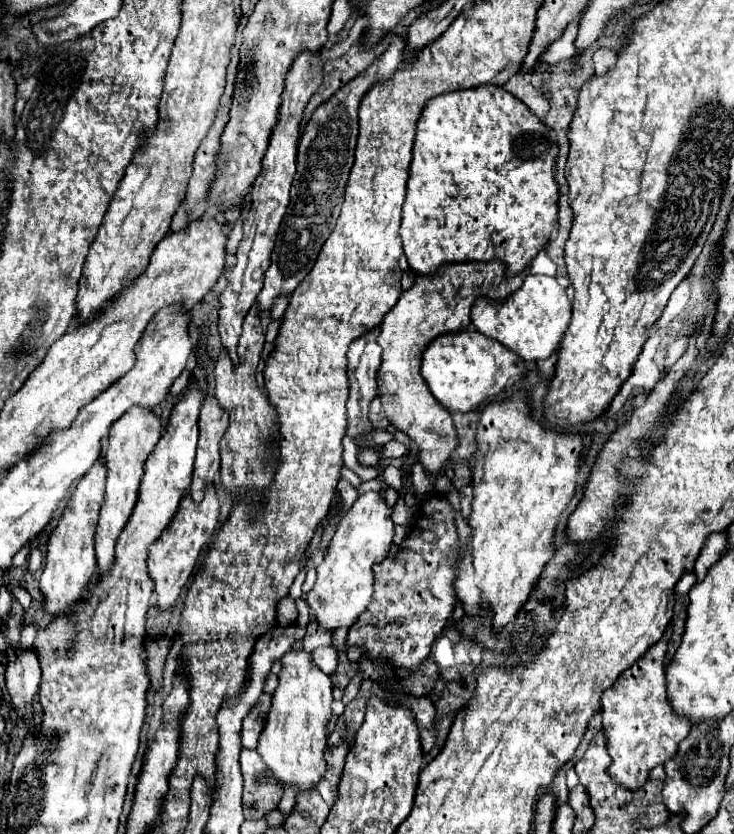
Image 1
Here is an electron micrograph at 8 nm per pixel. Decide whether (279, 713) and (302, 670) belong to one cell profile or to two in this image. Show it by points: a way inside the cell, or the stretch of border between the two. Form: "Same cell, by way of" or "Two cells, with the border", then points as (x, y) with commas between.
Same cell, by way of (283, 705), (299, 687)

